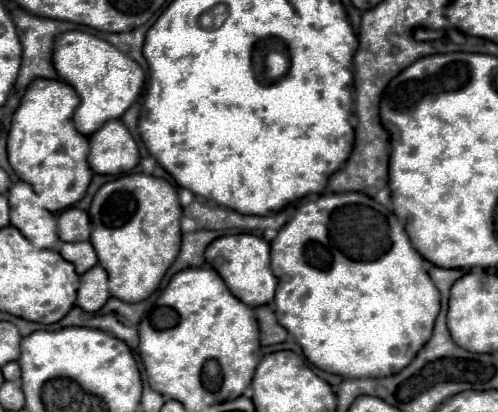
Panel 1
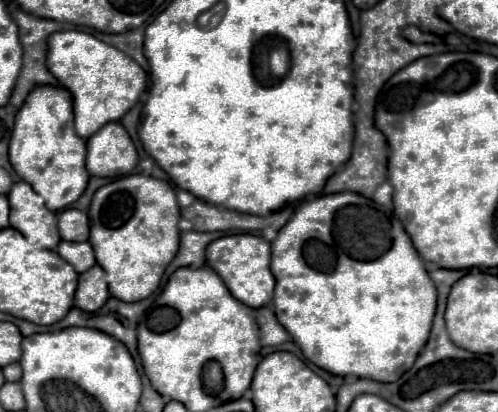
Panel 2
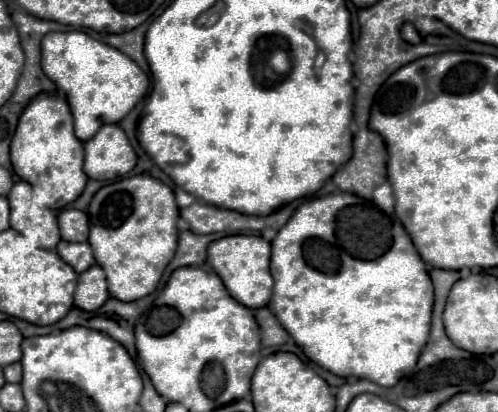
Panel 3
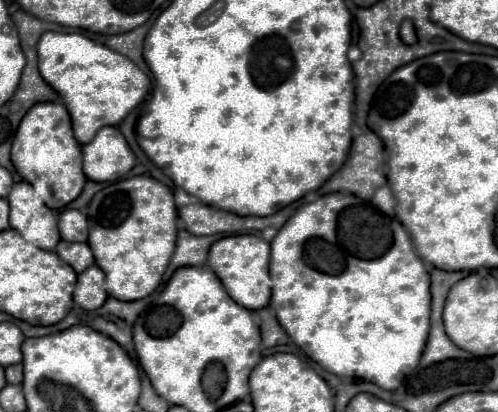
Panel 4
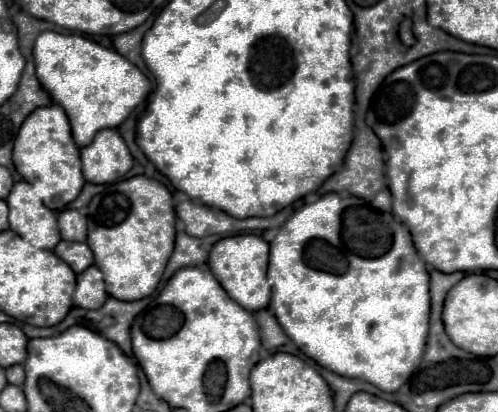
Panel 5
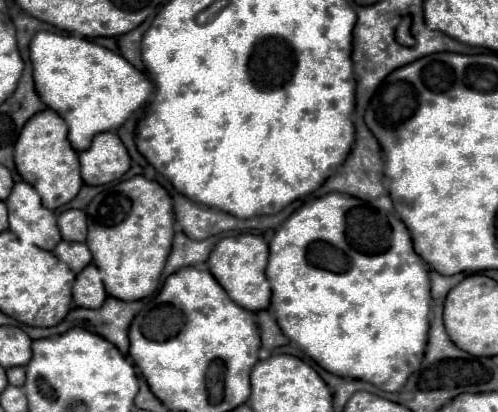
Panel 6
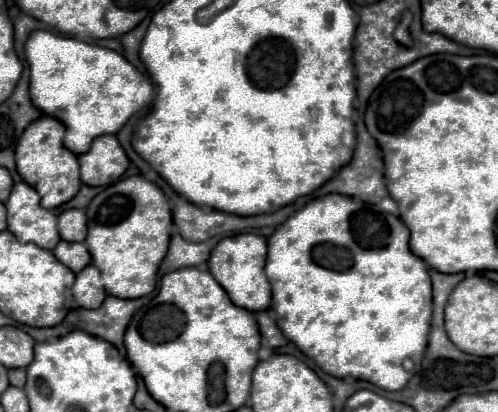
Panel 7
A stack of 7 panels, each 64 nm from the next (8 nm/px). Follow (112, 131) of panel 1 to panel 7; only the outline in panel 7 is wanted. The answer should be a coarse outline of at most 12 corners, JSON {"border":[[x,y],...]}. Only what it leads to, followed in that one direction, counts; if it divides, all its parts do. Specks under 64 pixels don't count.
{"border":[[116,136],[78,156],[88,186],[114,184],[128,168]]}

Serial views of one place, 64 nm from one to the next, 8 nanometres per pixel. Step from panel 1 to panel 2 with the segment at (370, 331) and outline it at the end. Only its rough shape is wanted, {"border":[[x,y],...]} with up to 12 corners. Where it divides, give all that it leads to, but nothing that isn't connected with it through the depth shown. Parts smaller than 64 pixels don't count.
{"border":[[356,192],[272,240],[272,304],[312,364],[396,382],[436,288]]}

